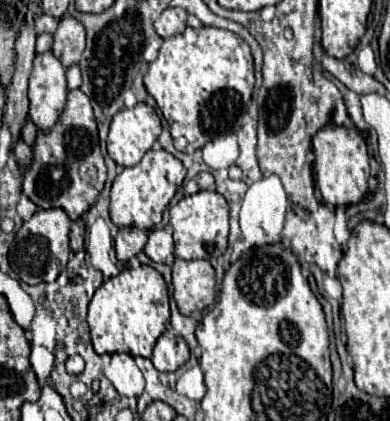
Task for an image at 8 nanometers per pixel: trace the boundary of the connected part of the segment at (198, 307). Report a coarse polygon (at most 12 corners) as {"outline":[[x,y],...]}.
{"outline":[[175,259],[175,303],[201,313],[217,295],[213,265]]}

